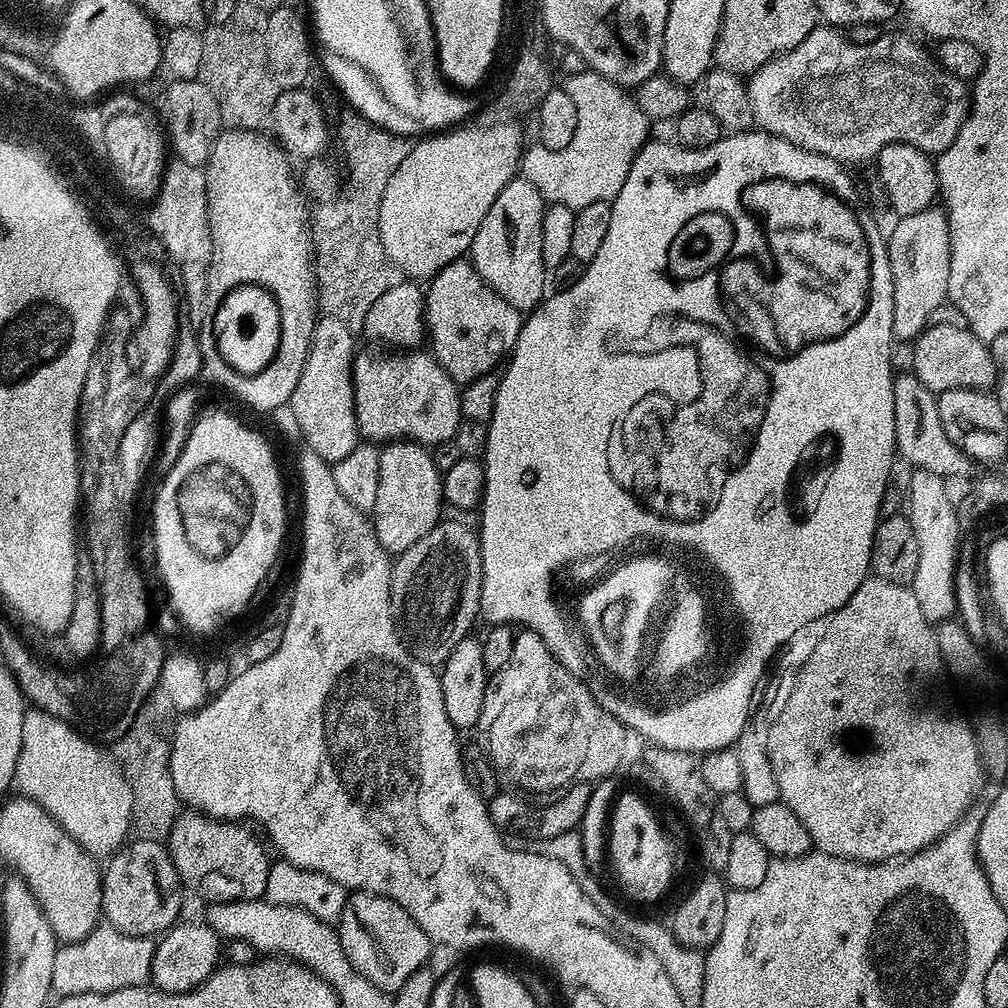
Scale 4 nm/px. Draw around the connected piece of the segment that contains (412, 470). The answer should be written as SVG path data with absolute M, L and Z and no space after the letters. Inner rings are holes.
M401 438L385 443L379 449L379 455L378 494L370 519L382 547L390 554L399 554L410 550L418 538L430 534L434 525L440 523L440 511L446 508L444 477L432 460L431 451L414 440Z

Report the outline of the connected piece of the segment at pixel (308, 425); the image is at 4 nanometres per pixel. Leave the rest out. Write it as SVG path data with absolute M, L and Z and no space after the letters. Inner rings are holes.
M321 315L317 319L310 338L308 357L290 401L301 431L300 440L308 443L305 444L307 451L318 454L318 458L330 465L346 459L362 440L356 421L352 385L352 362L357 351L352 332L349 325L333 316Z

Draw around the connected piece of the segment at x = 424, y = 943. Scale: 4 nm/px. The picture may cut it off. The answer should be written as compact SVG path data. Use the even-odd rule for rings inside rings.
M356 890L349 895L338 921L338 931L342 950L346 950L346 958L350 958L354 970L389 994L395 994L410 974L425 967L434 949L434 941L410 918L405 908L390 897L373 892Z

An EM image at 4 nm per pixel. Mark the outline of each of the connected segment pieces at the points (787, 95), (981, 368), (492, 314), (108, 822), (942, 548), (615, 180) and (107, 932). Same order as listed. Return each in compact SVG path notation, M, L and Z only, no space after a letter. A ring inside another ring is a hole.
M817 26L805 40L798 42L798 46L794 46L788 52L781 52L772 60L767 60L759 70L747 77L746 83L750 94L750 106L754 110L754 121L763 131L771 132L773 136L781 136L783 140L788 140L800 148L829 156L831 160L841 162L849 162L848 160L871 161L888 144L912 144L929 154L945 152L963 126L970 107L969 85L954 74L947 72L929 49L927 52L914 37L907 36L904 32L885 31L878 38L878 42L870 42L870 46L858 46L853 40L849 40L839 27Z
M959 323L935 324L925 328L914 341L914 375L937 394L955 388L991 389L998 369L988 352L987 343Z
M461 258L450 262L444 267L441 272L436 273L435 276L431 277L430 283L432 284L429 288L426 288L426 295L424 298L424 318L426 321L426 332L430 337L430 344L432 340L432 348L430 347L431 355L436 357L436 361L445 368L452 376L452 379L457 382L467 382L469 380L476 380L482 374L493 371L497 367L496 364L500 359L503 361L505 357L511 353L512 349L516 347L516 339L520 333L520 326L522 323L522 314L514 306L510 306L510 302L506 302L506 298L502 298L493 288L489 286L476 272L475 266L471 264L467 259Z
M30 708L22 722L22 747L13 785L25 799L42 806L85 851L109 853L123 845L132 826L132 768L114 758L71 725Z
M915 469L913 476L908 480L906 492L906 515L914 526L914 538L918 538L918 574L914 574L911 582L912 593L918 598L918 606L924 607L928 616L935 616L940 622L957 615L956 604L956 567L957 557L960 554L962 529L956 517L957 505L948 497L944 489L945 477L934 474L930 470Z
M591 70L565 75L562 87L578 110L574 138L570 138L570 146L562 150L537 147L536 152L525 151L519 175L530 181L548 204L561 204L575 210L594 202L611 202L618 190L622 190L634 158L649 139L648 115L621 85Z
M98 926L86 939L74 944L61 945L55 954L51 984L61 997L82 993L114 993L129 987L141 987L151 977L155 943L147 937L122 935L116 928Z

